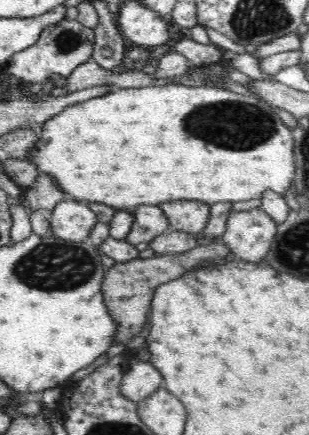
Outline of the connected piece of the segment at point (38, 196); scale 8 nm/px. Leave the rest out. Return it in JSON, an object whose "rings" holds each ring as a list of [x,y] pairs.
{"rings":[[[46,176],[37,177],[31,187],[22,188],[23,204],[28,211],[49,209],[55,207],[60,200],[65,200],[68,195],[59,190],[59,186],[52,183],[52,179]]]}

